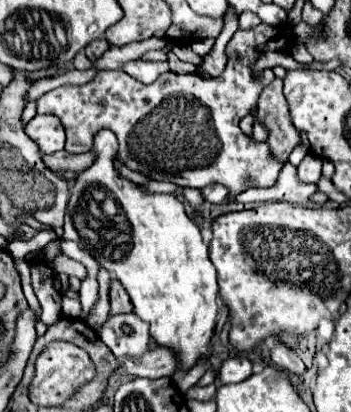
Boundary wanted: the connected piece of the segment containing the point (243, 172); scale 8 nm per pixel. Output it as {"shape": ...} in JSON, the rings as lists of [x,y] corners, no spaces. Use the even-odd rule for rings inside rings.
{"shape":[[[260,23],[252,31],[238,31],[226,45],[228,63],[222,75],[218,77],[202,77],[200,73],[176,75],[168,71],[160,75],[154,83],[144,85],[142,81],[132,79],[124,71],[98,71],[96,77],[82,87],[64,85],[42,95],[36,101],[38,113],[52,113],[62,121],[68,137],[66,151],[70,153],[90,151],[94,131],[102,127],[110,127],[120,141],[120,151],[118,151],[120,161],[132,171],[150,175],[156,181],[172,181],[182,187],[206,187],[210,183],[222,183],[232,191],[232,195],[236,195],[246,189],[244,177],[252,175],[254,187],[268,187],[276,181],[282,163],[278,163],[270,155],[266,143],[254,141],[252,137],[244,135],[238,123],[242,117],[246,117],[256,109],[256,101],[258,95],[262,93],[262,87],[270,85],[272,81],[272,69],[264,69],[260,77],[252,73],[256,61],[272,47],[272,39],[276,37],[272,33],[278,33],[278,27],[270,27],[268,23]]]}

